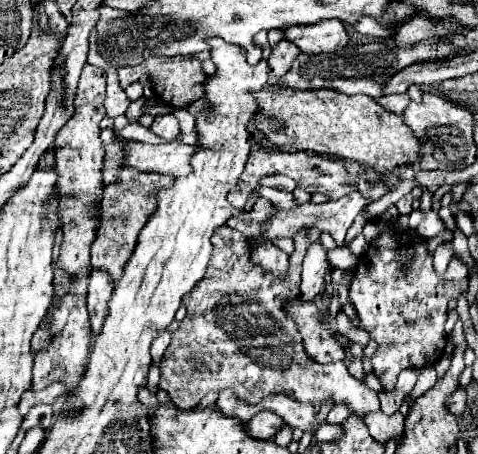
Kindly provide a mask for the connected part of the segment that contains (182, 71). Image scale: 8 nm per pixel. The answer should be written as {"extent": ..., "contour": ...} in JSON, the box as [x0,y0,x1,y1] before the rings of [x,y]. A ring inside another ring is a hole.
{"extent":[118,57,206,109],"contour":[[[152,57],[152,59],[144,59],[138,65],[120,67],[118,75],[122,87],[126,87],[130,81],[138,81],[142,76],[147,75],[151,78],[157,97],[173,109],[187,108],[198,97],[202,97],[202,81],[206,79],[200,61],[190,57]]]}

